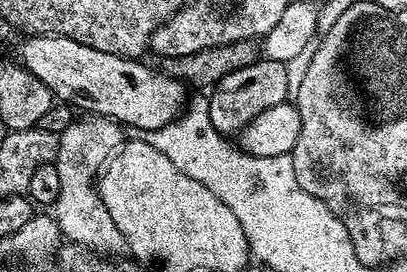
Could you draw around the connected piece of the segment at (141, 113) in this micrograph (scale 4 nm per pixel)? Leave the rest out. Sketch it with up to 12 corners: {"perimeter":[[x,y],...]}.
{"perimeter":[[30,35],[20,58],[59,102],[137,131],[187,86],[145,60]]}

